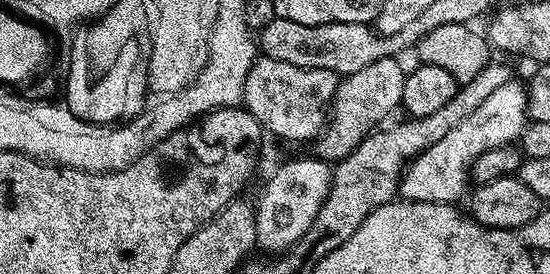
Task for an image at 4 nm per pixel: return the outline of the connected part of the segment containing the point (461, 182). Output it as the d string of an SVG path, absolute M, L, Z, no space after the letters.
M513 80L497 88L481 106L458 128L454 128L430 148L408 163L398 191L401 199L410 202L455 203L470 186L470 169L476 158L490 149L507 147L515 143L524 132L528 116L528 91L525 83Z

